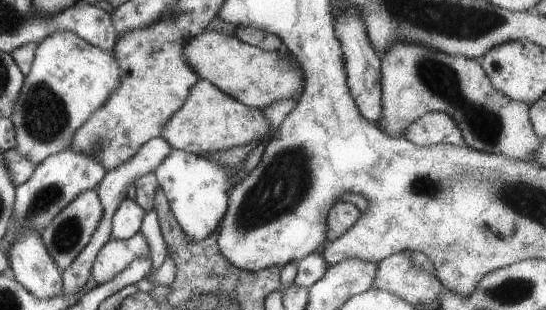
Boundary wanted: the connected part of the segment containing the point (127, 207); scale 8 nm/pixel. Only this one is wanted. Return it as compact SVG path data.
M128 197L122 199L118 209L112 215L112 229L110 229L110 239L125 240L138 232L140 221L142 221L144 211L132 199Z

